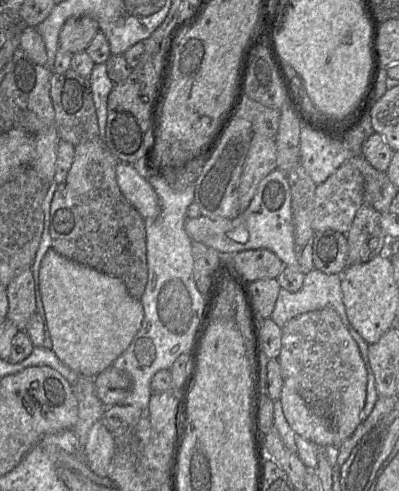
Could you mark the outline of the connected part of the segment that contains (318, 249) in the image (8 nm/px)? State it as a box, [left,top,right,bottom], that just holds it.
[312,230,348,275]

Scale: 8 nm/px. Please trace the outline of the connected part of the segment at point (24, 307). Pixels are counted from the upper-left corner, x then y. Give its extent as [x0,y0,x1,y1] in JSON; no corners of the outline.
[6,268,36,330]

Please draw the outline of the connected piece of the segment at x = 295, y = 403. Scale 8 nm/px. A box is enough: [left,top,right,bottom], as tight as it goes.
[280,379,341,447]

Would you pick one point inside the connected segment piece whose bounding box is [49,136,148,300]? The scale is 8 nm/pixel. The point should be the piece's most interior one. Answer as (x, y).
(91, 222)

